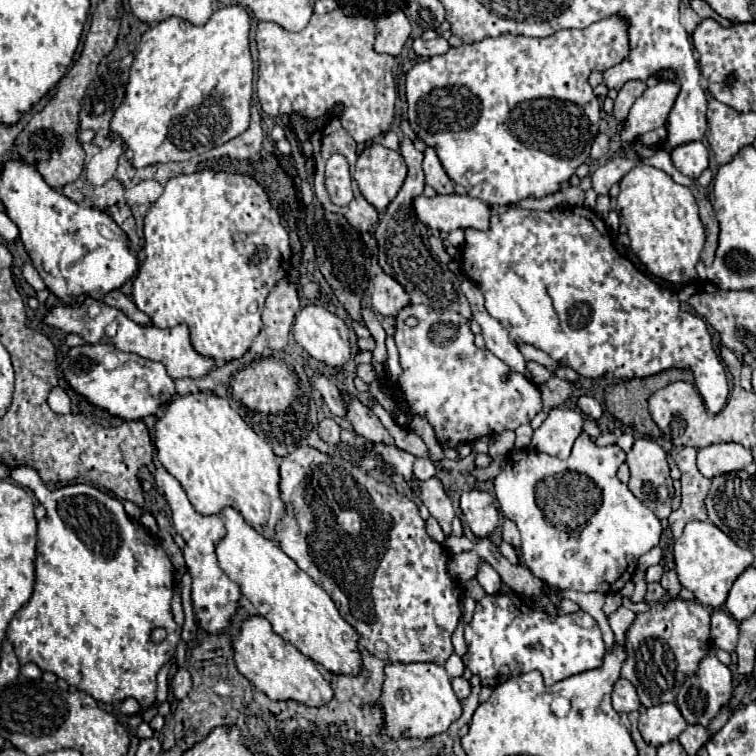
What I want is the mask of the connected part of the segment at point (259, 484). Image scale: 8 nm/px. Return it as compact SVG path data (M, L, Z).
M175 394L171 402L161 406L161 410L163 414L155 424L157 458L165 470L179 480L195 510L201 514L219 514L223 506L233 506L259 534L275 538L275 524L281 514L285 514L285 504L279 494L279 466L271 446L245 424L239 412L229 406L227 398L215 394Z

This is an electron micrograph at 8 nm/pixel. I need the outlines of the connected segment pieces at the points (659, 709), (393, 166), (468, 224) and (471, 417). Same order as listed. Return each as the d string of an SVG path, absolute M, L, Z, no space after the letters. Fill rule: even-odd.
M661 704L647 708L639 718L639 732L643 740L655 748L675 740L685 728L687 722L677 710L677 704Z
M373 142L359 154L353 178L367 202L383 212L401 190L405 174L407 170L401 154Z
M417 196L413 198L413 210L419 222L423 222L431 230L451 232L457 228L475 228L487 230L491 210L485 202L471 196Z
M409 304L397 314L395 342L399 348L399 364L403 374L399 376L399 390L395 394L395 424L401 428L411 426L411 420L423 416L439 440L441 448L455 448L459 442L475 442L485 434L501 434L505 430L515 430L521 424L529 424L541 410L541 392L523 374L511 372L505 362L487 350L479 350L473 344L473 332L469 330L469 320L457 312L435 310L425 304ZM415 316L417 326L405 326L403 322Z

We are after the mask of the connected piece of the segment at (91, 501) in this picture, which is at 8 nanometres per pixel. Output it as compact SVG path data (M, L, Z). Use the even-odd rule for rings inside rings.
M29 466L13 468L11 478L15 482L19 482L21 486L33 490L37 500L47 508L47 516L43 520L39 520L39 544L37 544L37 560L35 560L35 576L37 576L35 590L33 590L29 602L21 610L15 612L15 616L11 618L9 628L7 628L7 640L13 642L13 648L15 648L15 654L17 654L19 662L21 664L35 662L41 670L57 674L67 684L77 686L79 690L87 692L89 696L93 696L99 702L115 704L115 702L121 702L125 698L135 698L139 704L143 704L143 708L149 708L155 702L155 676L157 676L159 668L171 660L171 656L177 648L177 642L179 642L179 634L181 634L181 628L175 624L173 614L171 614L171 604L169 604L171 594L173 594L173 564L171 564L169 556L165 554L165 550L161 548L157 538L153 538L141 524L133 522L127 516L123 504L117 498L101 492L99 488L95 488L91 484L69 484L69 486L63 486L63 488L57 488L57 490L49 490L40 479L37 470L33 470ZM153 628L165 628L167 630L167 638L161 644L151 642L151 630Z

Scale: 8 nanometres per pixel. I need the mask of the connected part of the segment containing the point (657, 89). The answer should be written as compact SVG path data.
M659 82L647 88L631 106L631 112L621 126L621 142L635 142L637 136L665 126L675 104L679 86L675 82Z

